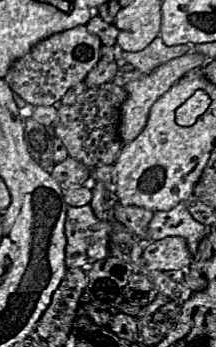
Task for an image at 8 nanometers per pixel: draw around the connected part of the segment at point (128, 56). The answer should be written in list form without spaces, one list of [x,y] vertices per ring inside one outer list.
[[[159,35],[141,51],[123,51],[122,57],[125,62],[131,63],[135,69],[147,74],[160,65],[184,55],[191,49],[189,44],[167,46]]]

